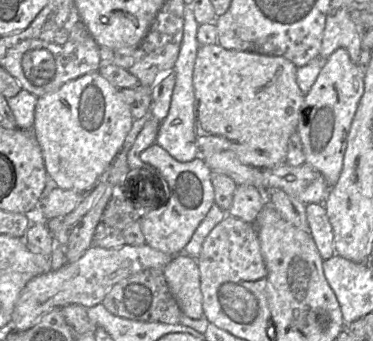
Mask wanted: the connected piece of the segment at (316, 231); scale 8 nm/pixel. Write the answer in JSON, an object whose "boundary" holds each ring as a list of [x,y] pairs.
{"boundary":[[[321,203],[306,204],[306,217],[310,234],[323,260],[335,255],[333,231],[326,210]]]}

